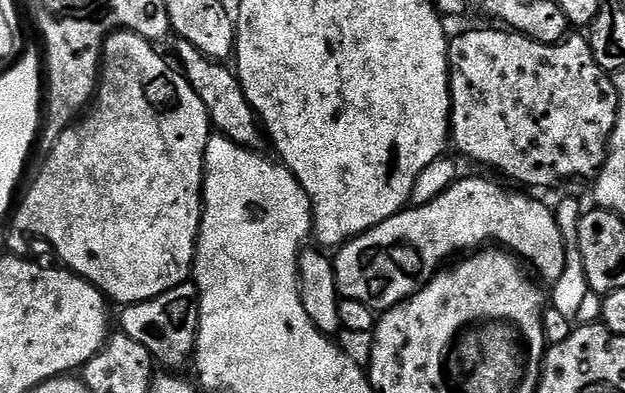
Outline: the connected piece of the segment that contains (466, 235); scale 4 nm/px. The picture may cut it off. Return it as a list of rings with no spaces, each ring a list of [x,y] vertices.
[[[470,176],[467,180],[458,178],[450,188],[426,205],[407,207],[392,218],[380,222],[380,226],[354,237],[337,249],[332,260],[339,297],[352,302],[364,302],[364,306],[381,314],[415,296],[449,261],[446,260],[449,256],[470,254],[487,246],[497,246],[513,254],[531,269],[534,267],[547,282],[557,280],[564,272],[566,245],[557,226],[555,209],[542,200],[533,200],[532,197],[525,196],[530,195],[525,191],[514,191],[518,192],[510,193],[508,189],[501,188],[490,180],[481,180],[478,176]]]

